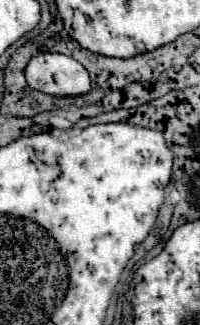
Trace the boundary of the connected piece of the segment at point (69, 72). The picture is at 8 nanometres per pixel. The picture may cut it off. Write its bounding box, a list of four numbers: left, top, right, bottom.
[25,52,91,96]

